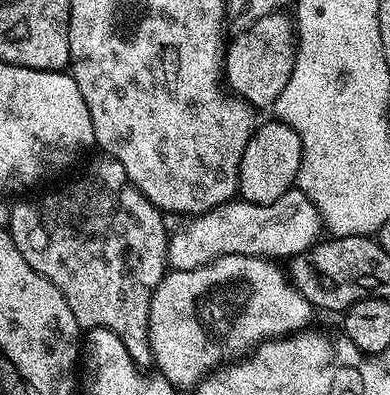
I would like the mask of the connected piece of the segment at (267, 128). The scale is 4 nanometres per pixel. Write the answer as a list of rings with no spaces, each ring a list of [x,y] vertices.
[[[262,122],[254,130],[251,141],[247,141],[247,149],[243,149],[237,186],[238,196],[244,202],[267,205],[271,201],[279,201],[279,197],[283,197],[283,193],[290,191],[297,182],[301,164],[299,133],[295,133],[295,129],[286,123],[272,122]]]

